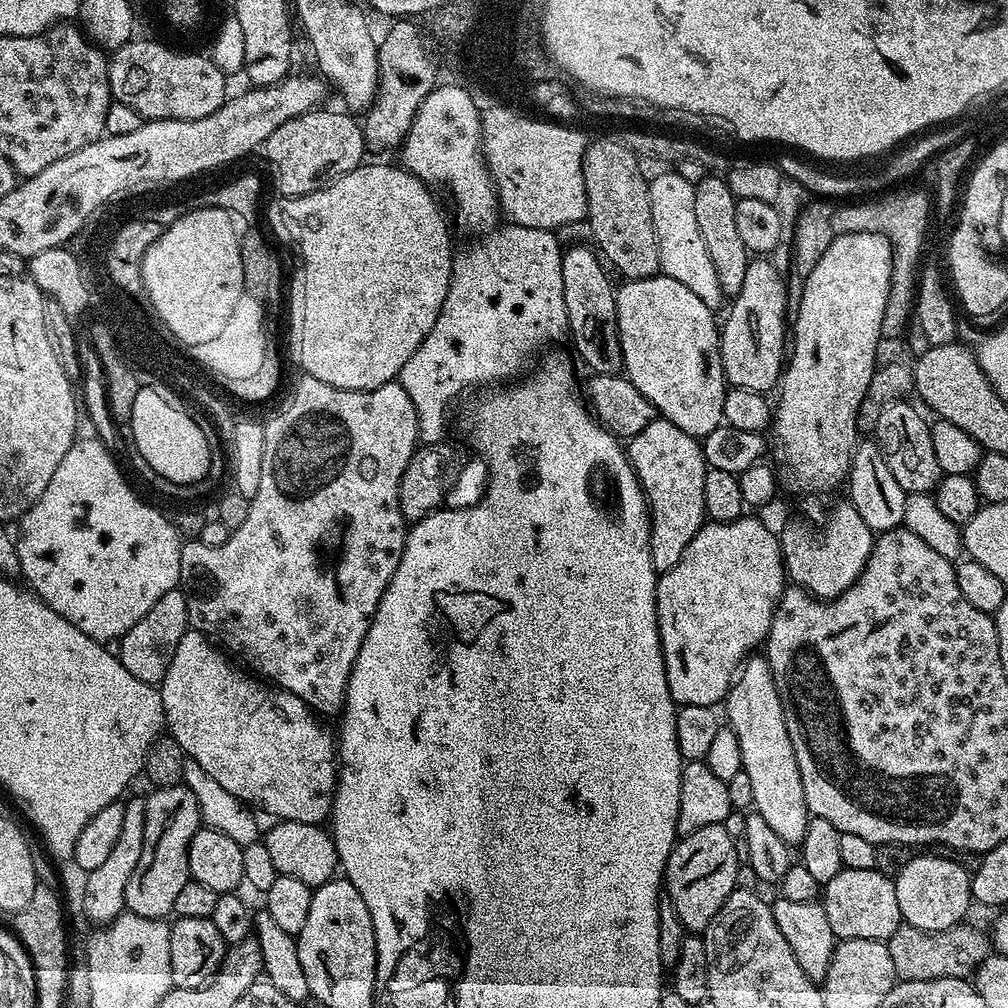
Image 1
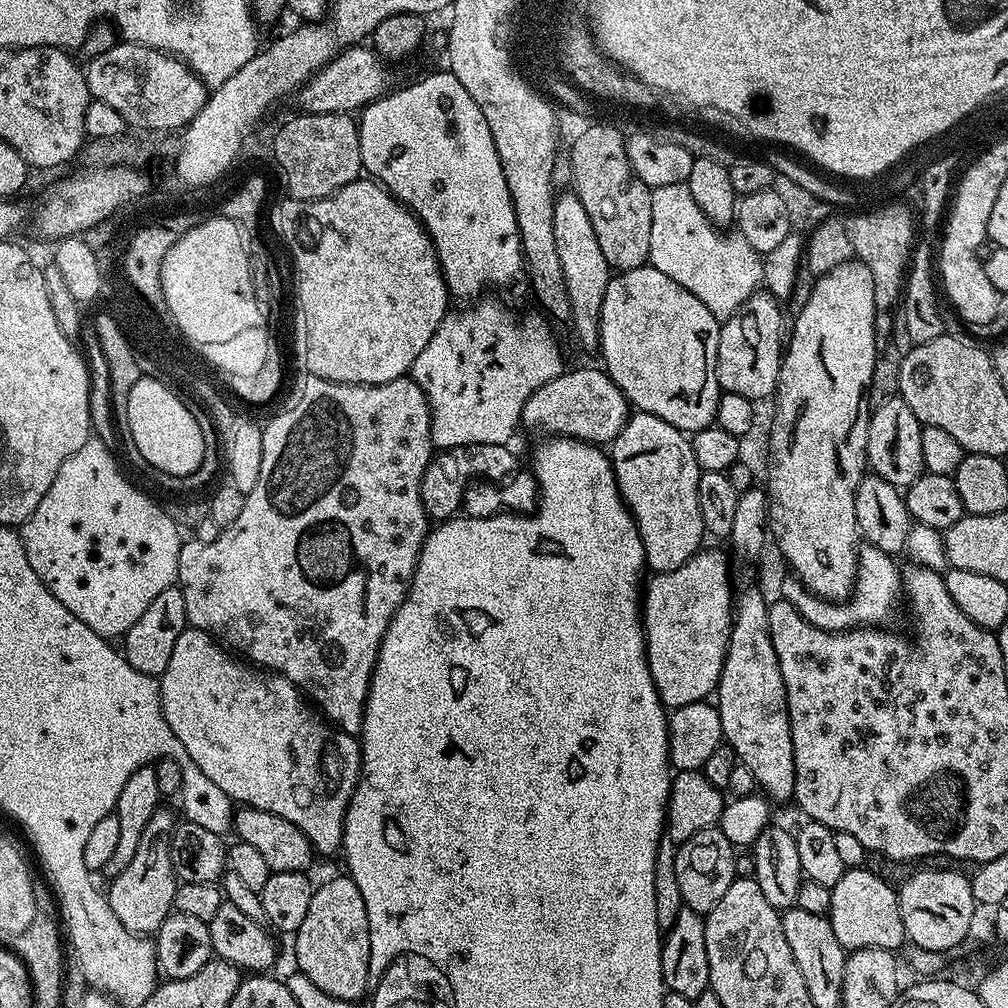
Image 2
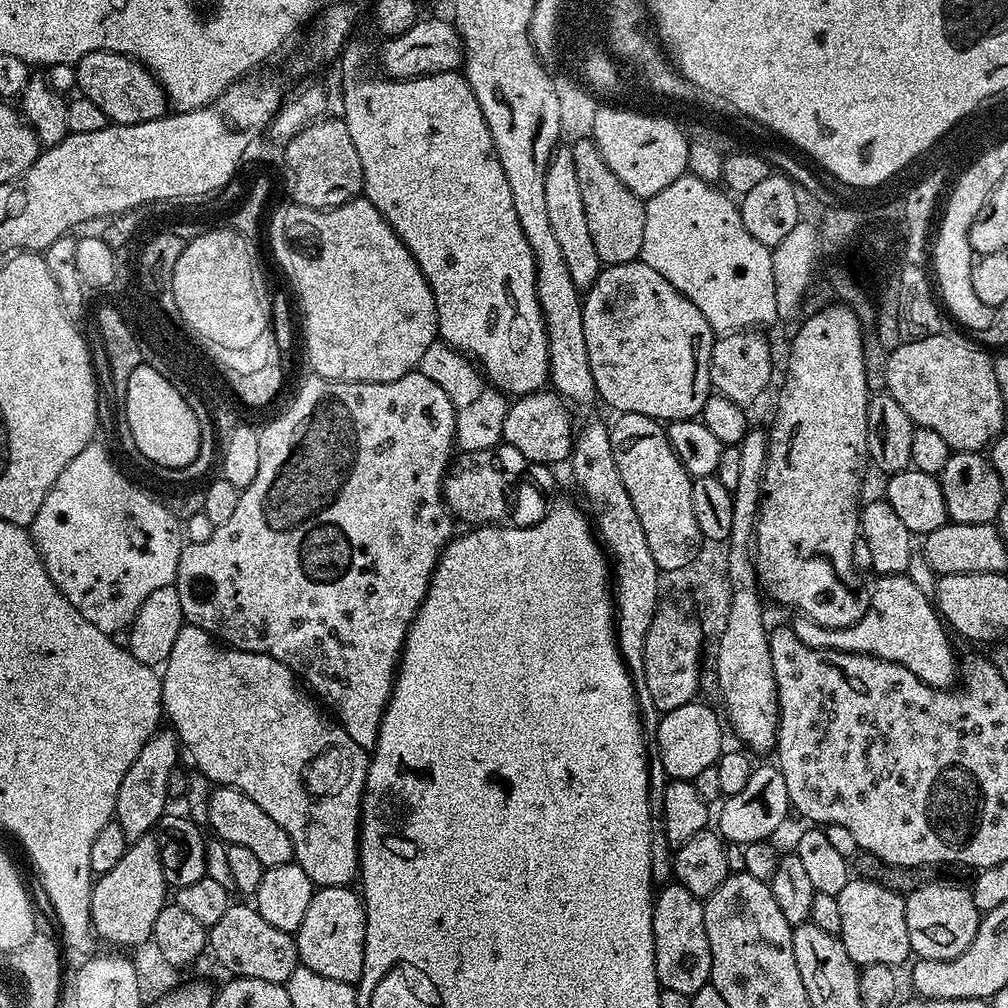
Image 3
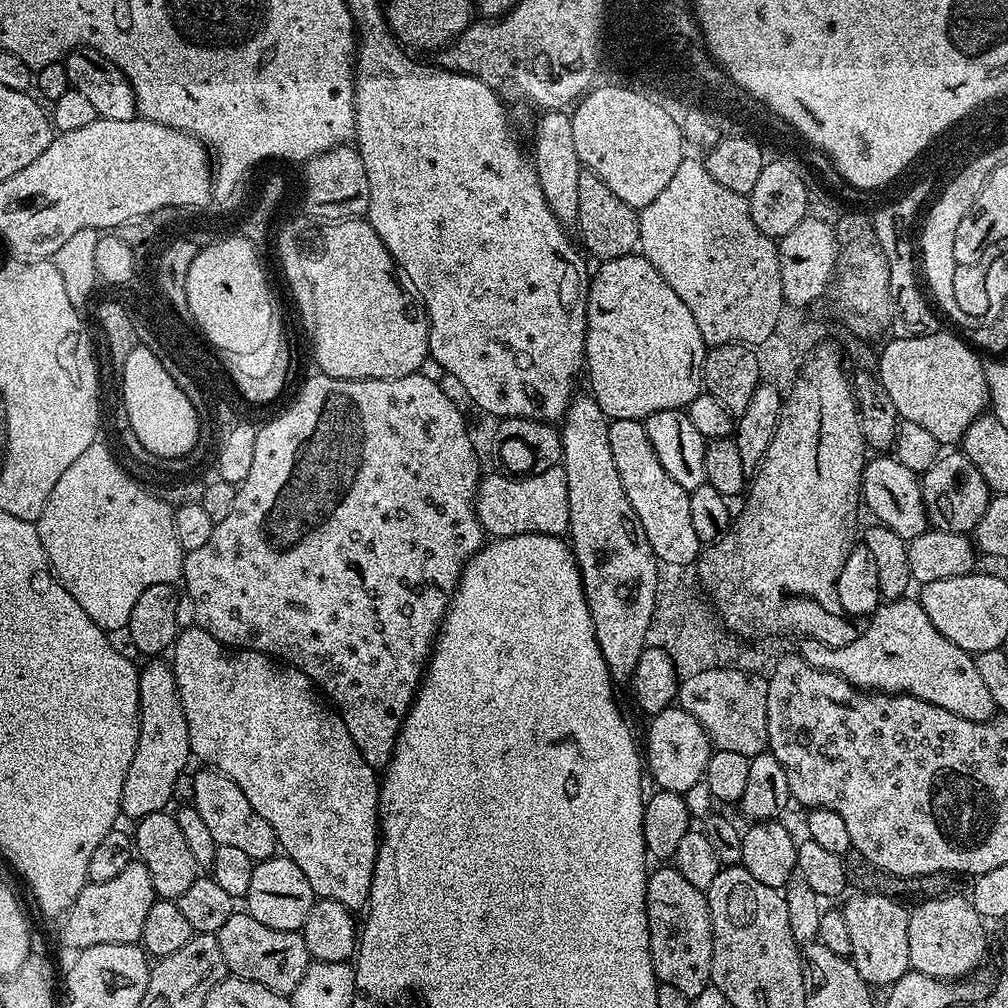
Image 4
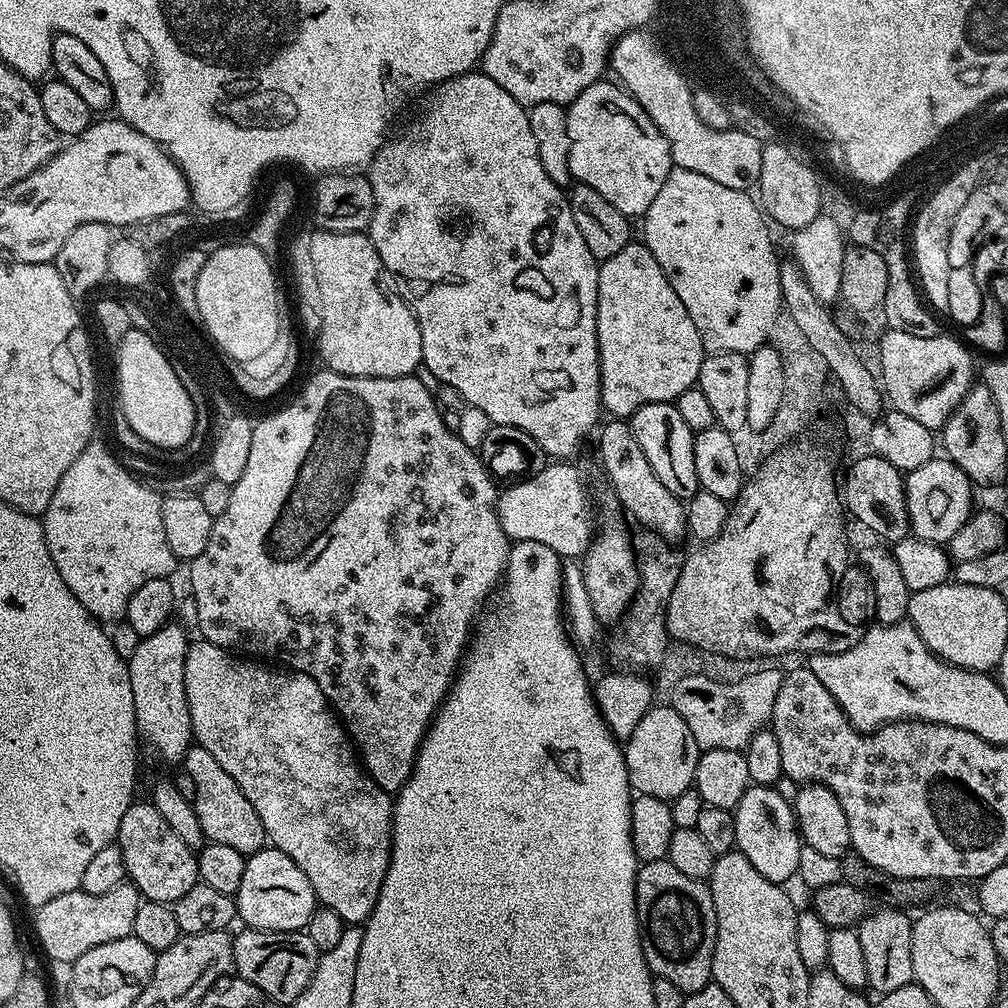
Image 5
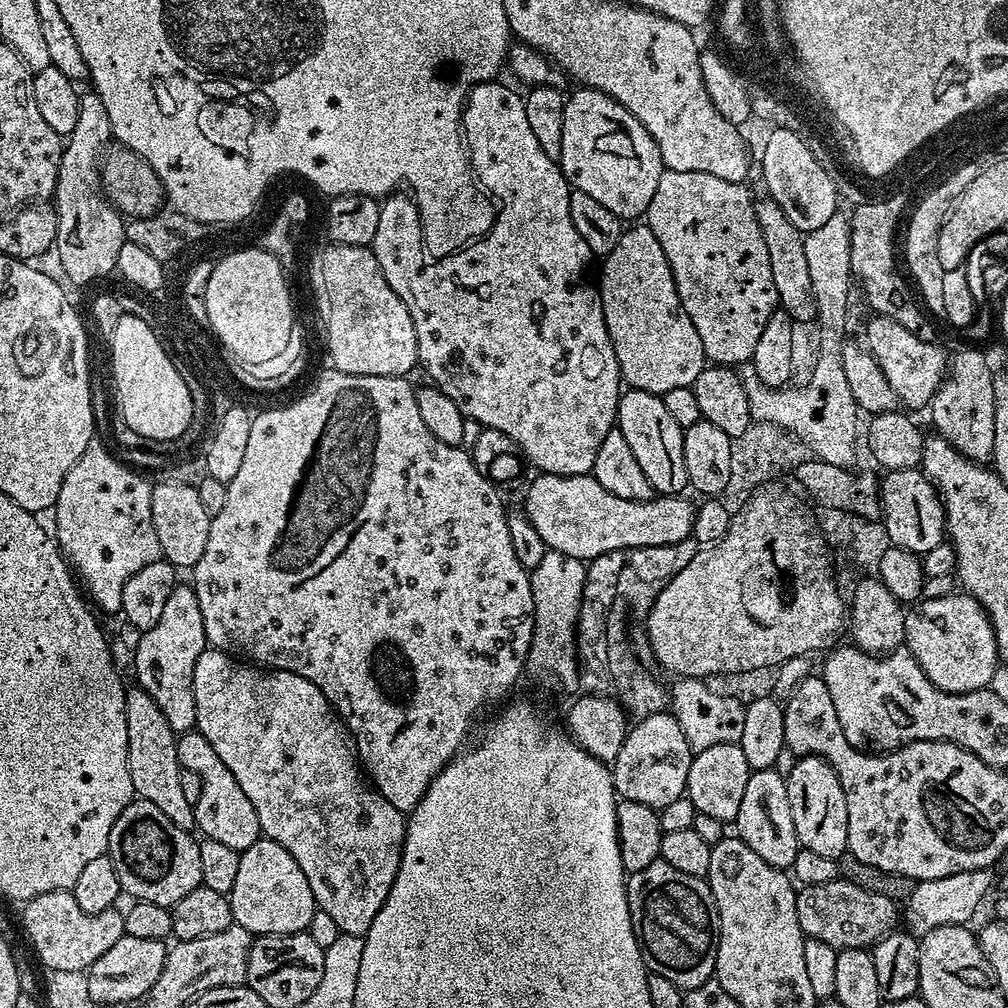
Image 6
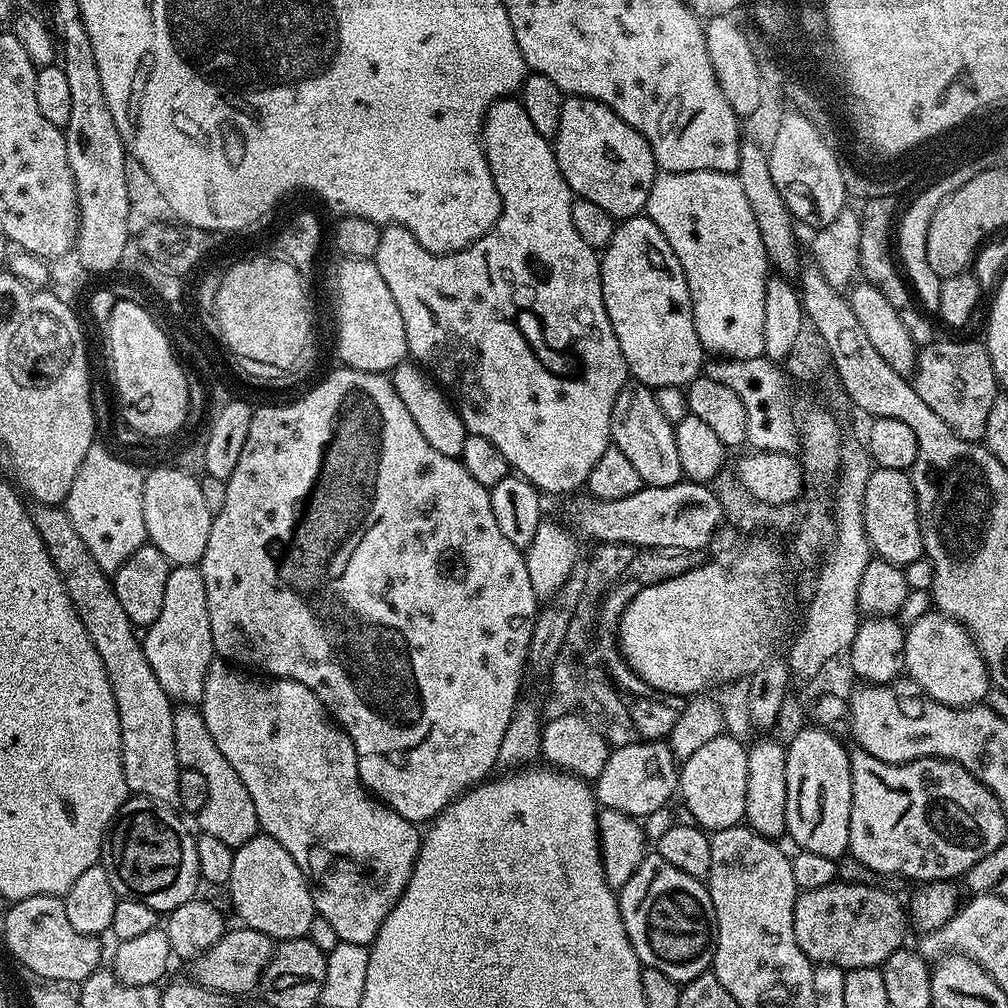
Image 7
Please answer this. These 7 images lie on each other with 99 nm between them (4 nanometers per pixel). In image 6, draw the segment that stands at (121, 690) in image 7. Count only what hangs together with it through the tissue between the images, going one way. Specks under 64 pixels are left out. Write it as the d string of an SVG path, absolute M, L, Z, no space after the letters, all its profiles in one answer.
M129 687L125 691L124 697L126 698L128 769L130 770L130 782L132 783L133 793L141 800L154 802L154 806L158 806L158 810L162 810L162 814L166 814L166 818L170 818L170 822L174 822L174 826L178 826L187 832L192 832L196 828L196 809L190 802L186 802L186 797L181 789L181 766L176 753L177 733L173 732L170 722L166 722L166 718L162 718L156 703L140 687Z

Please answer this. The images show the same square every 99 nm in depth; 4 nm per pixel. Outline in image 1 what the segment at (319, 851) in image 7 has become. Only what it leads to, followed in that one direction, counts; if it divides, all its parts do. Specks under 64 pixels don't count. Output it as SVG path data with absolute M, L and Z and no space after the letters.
M190 630L186 634L182 634L182 642L178 642L178 650L174 650L174 658L170 658L170 670L166 670L166 678L163 684L159 685L167 731L172 739L178 742L178 746L182 746L187 759L198 762L198 766L202 766L202 770L206 770L206 774L210 774L210 778L214 778L214 782L218 782L218 786L224 787L225 790L230 790L230 794L234 794L234 798L238 798L242 803L255 806L261 813L263 813L262 811L269 812L270 815L276 816L272 818L275 818L277 821L293 820L294 822L323 825L332 814L332 799L336 793L336 782L338 779L338 744L334 739L333 733L331 736L319 724L321 721L318 719L317 713L304 704L302 698L285 692L282 688L269 686L267 683L261 682L255 675L237 667L223 651L220 651L220 653L215 652L215 650L220 651L214 647L213 641L209 637L202 635L201 632Z

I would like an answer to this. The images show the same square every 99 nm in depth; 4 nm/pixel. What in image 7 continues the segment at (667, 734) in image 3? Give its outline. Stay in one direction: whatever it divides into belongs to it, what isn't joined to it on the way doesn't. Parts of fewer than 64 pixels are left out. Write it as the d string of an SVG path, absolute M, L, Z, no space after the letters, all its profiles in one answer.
M641 739L635 744L609 751L606 766L602 766L602 774L598 774L594 782L594 791L600 808L622 810L622 814L643 818L665 807L668 799L677 795L679 782L678 759L669 745L663 739Z

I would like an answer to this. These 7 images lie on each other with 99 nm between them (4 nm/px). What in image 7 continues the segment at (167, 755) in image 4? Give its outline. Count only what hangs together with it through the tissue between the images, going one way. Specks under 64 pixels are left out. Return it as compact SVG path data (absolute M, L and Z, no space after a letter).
M177 564L166 578L162 611L142 636L146 662L173 702L199 705L206 690L206 674L212 667L214 649L210 634L210 614L206 606L206 582L195 564Z

